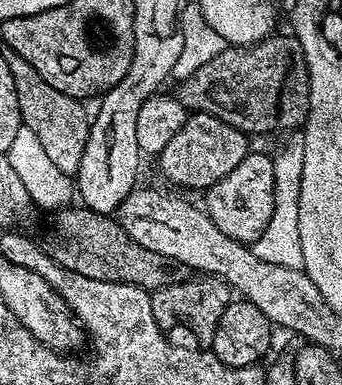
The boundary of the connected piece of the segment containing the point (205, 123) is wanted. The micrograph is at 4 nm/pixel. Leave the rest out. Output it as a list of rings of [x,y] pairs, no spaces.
[[[202,111],[190,114],[186,118],[183,129],[171,137],[167,149],[163,149],[159,156],[161,162],[161,171],[177,187],[190,187],[198,193],[213,187],[239,161],[243,161],[251,154],[250,136],[245,132],[227,125],[227,121],[219,121],[219,117],[211,117]]]

